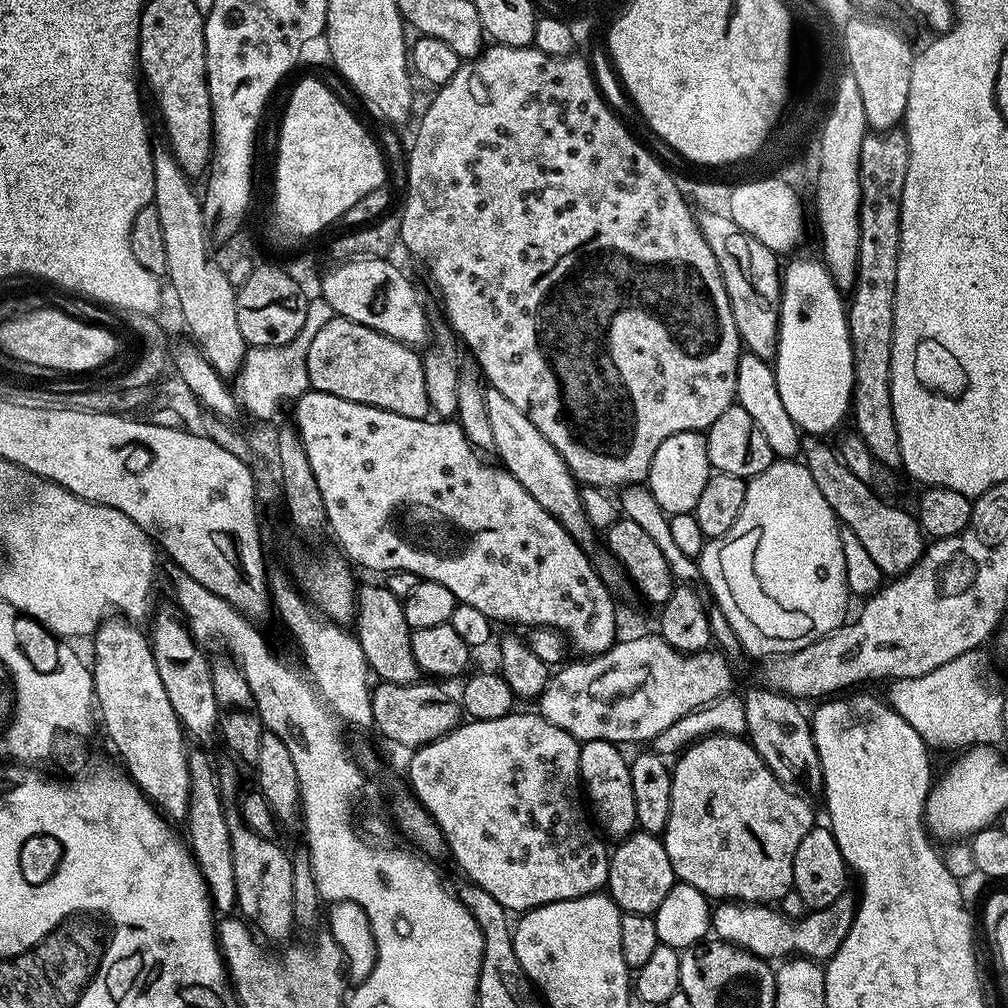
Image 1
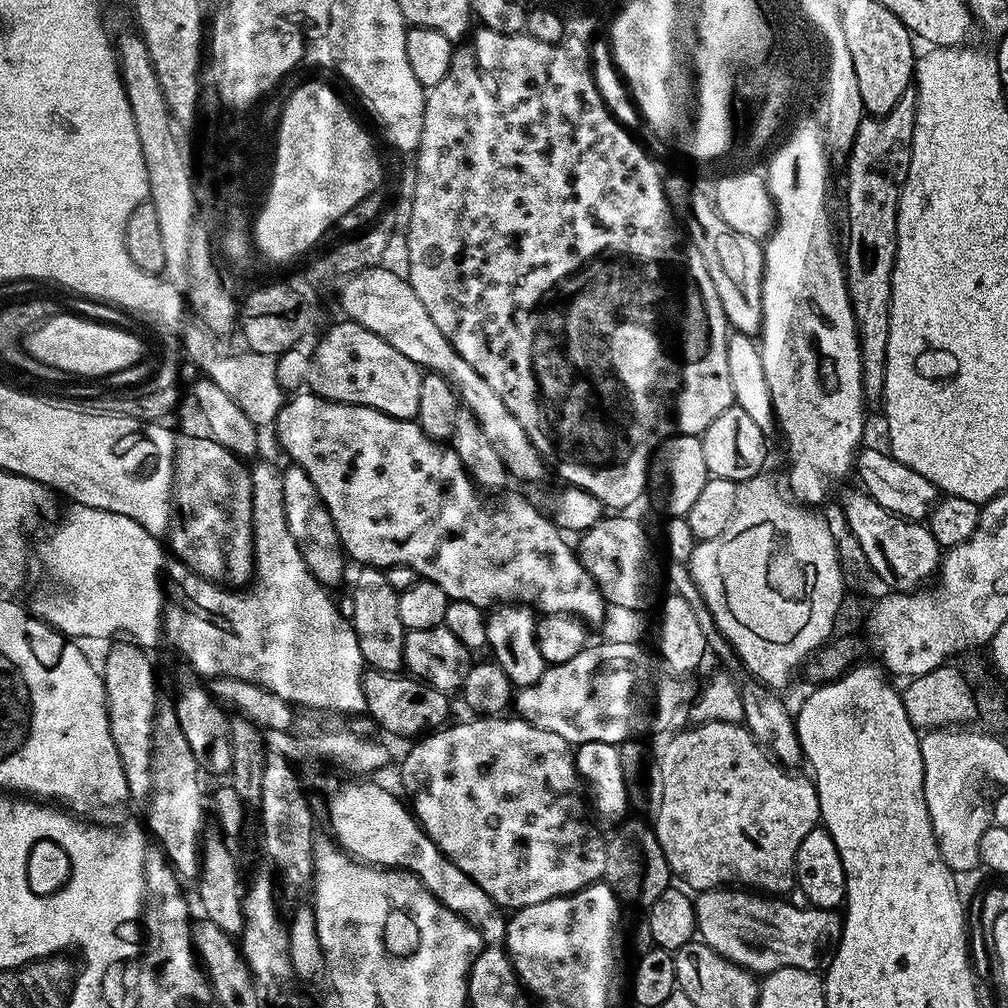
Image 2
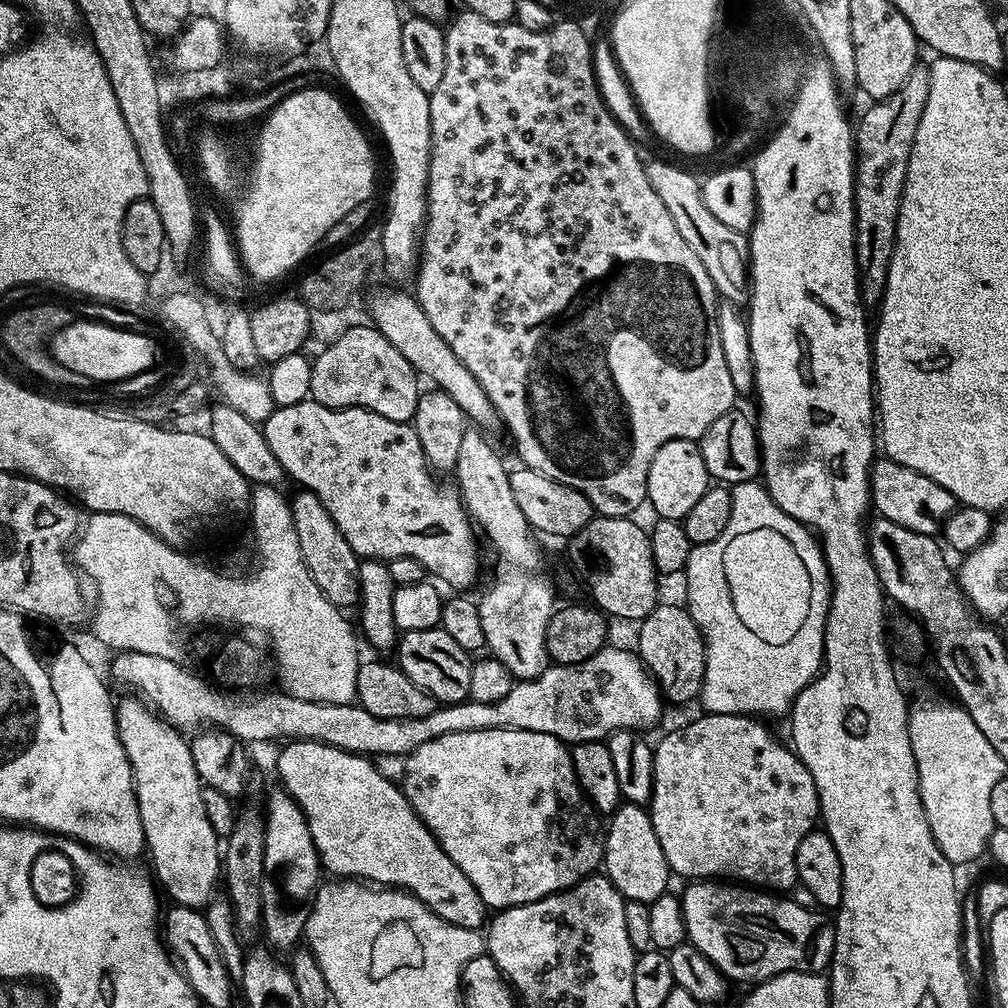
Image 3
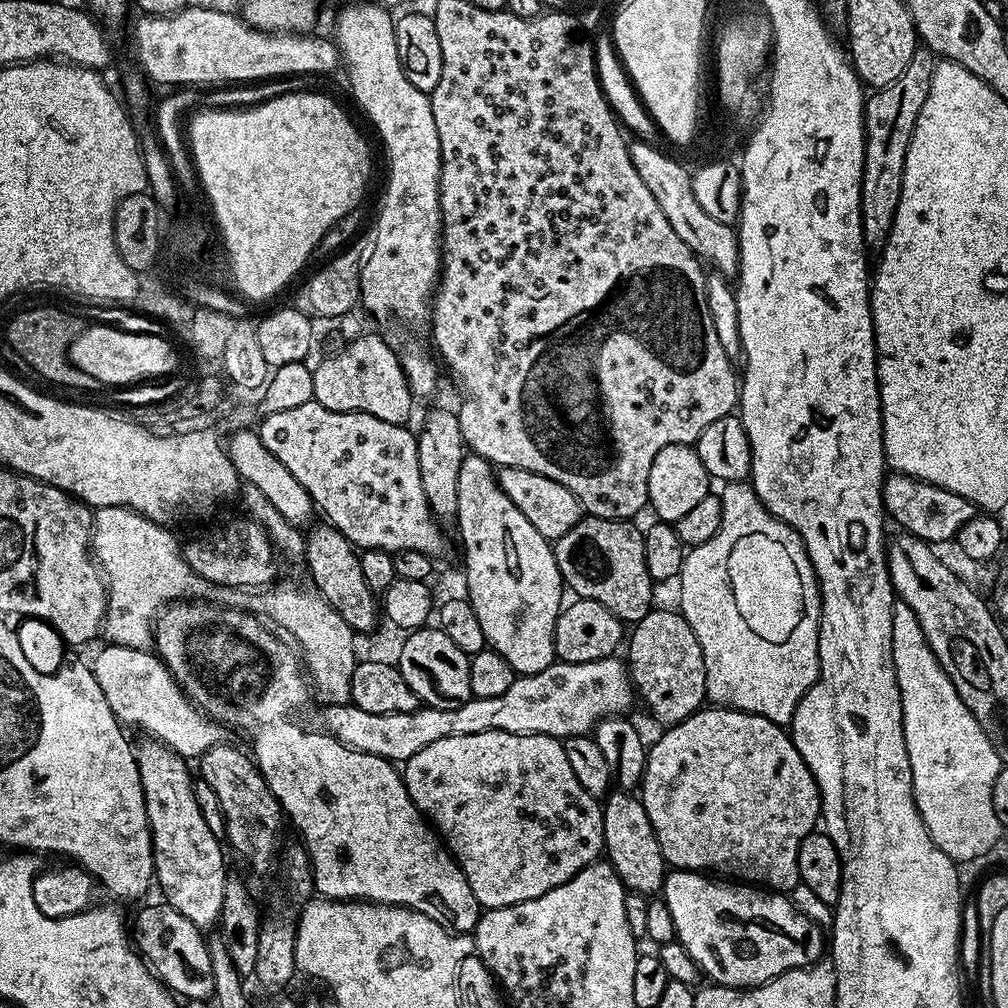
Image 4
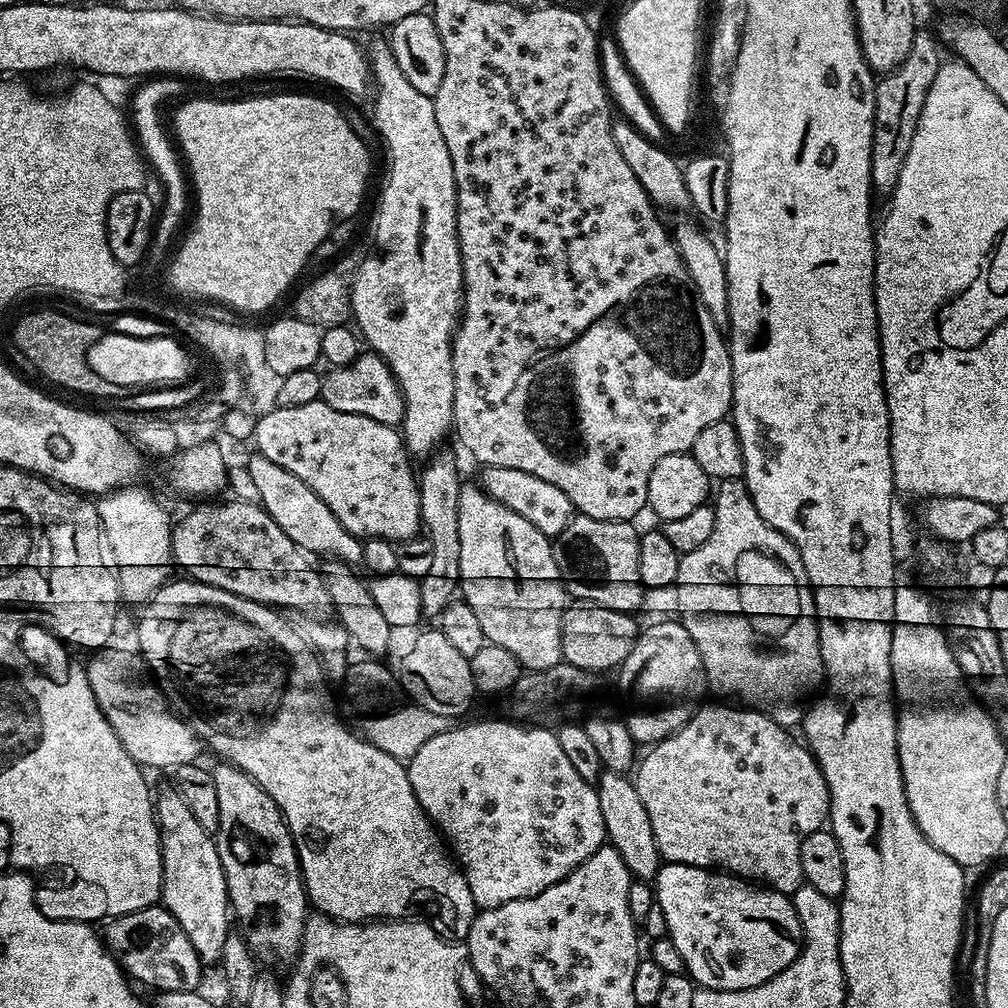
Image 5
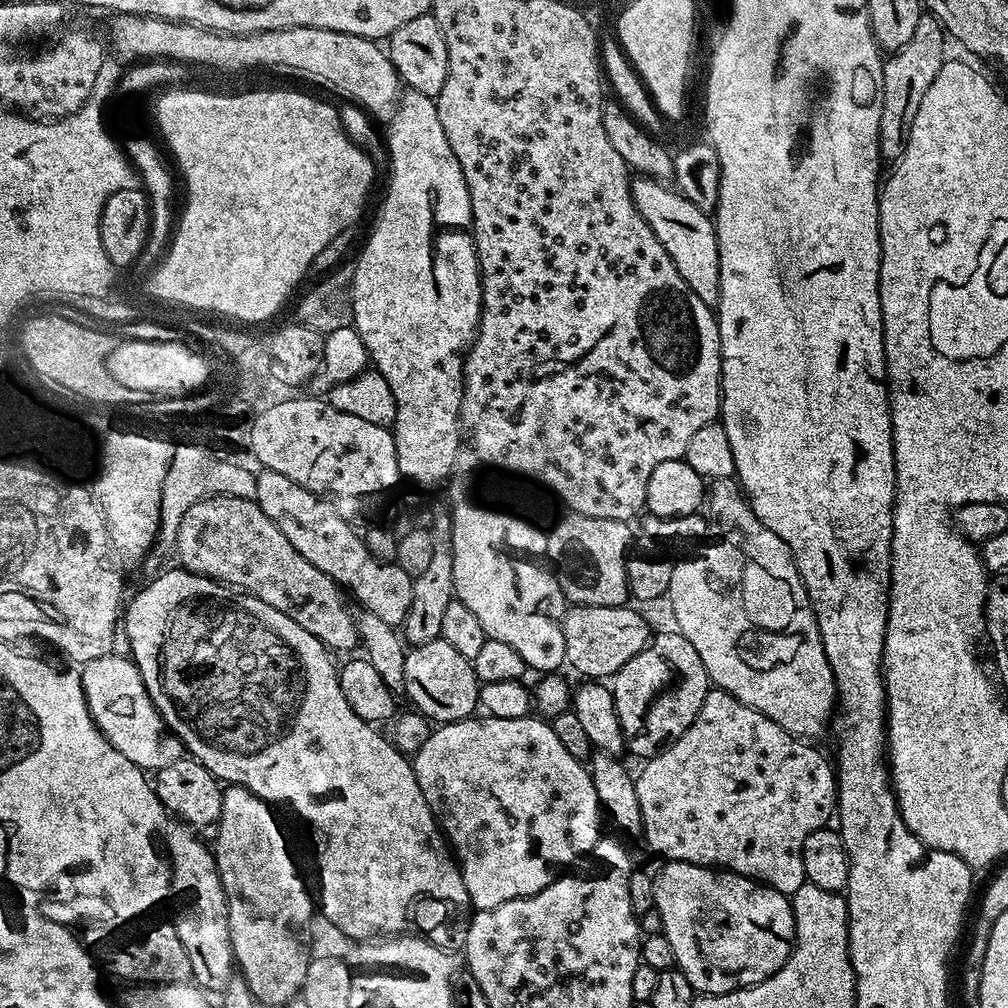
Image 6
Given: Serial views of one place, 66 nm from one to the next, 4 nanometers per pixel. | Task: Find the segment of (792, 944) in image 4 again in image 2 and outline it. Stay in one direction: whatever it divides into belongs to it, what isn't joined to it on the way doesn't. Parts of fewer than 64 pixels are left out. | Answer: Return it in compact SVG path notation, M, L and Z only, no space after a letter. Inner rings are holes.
M731 887L710 888L699 893L694 900L696 906L696 930L699 939L709 944L722 958L742 966L753 974L776 974L780 968L797 968L800 972L823 973L832 962L832 955L840 945L844 929L839 911L830 908L801 906L795 908L787 899L773 898L768 894L757 894L752 890L733 890Z

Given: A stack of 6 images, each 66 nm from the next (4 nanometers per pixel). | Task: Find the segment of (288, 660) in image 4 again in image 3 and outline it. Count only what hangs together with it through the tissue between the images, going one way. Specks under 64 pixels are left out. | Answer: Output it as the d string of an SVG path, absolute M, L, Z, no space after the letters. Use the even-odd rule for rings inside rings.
M294 740L283 745L284 748L280 752L280 757L276 760L276 772L280 775L279 787L283 791L289 792L294 798L294 802L298 802L298 806L302 810L302 814L308 819L310 826L310 838L314 838L314 846L316 853L320 855L320 862L325 873L333 872L333 877L347 878L357 882L371 882L376 886L387 886L389 888L398 888L409 892L410 895L416 896L422 903L428 907L434 914L438 914L444 920L455 922L463 928L483 929L486 924L486 906L482 902L482 898L478 894L478 890L474 886L474 882L470 882L470 878L466 878L466 874L462 874L462 870L458 870L458 866L454 866L454 862L450 862L448 855L442 850L440 843L436 841L436 835L423 824L420 816L410 806L410 802L404 796L403 787L399 783L396 784L392 780L387 780L378 769L375 768L373 761L363 754L355 752L347 752L341 748L335 748L329 744L320 744L317 740Z

